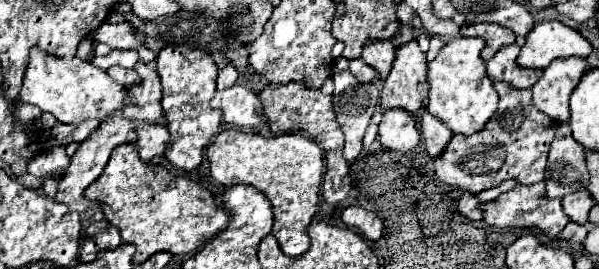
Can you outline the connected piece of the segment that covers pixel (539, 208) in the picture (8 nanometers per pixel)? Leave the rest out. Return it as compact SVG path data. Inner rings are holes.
M537 182L537 184L519 184L513 190L499 194L491 204L483 206L485 210L485 222L489 226L497 226L497 228L539 228L543 230L549 238L555 238L561 234L561 230L565 228L565 224L569 222L567 214L563 212L561 200L551 200L547 198L545 192L545 182Z

